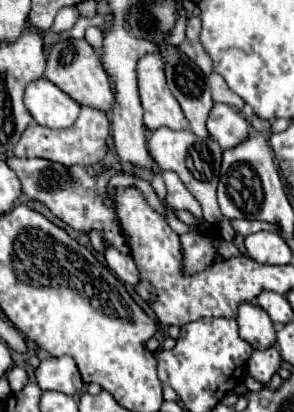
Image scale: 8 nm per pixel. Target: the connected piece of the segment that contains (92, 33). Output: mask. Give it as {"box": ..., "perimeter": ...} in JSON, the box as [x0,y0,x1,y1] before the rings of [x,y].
{"box":[85,28,103,52],"perimeter":[[[87,28],[85,32],[85,40],[97,50],[97,52],[101,52],[101,42],[103,42],[103,34],[101,34],[101,30],[99,28]]]}

